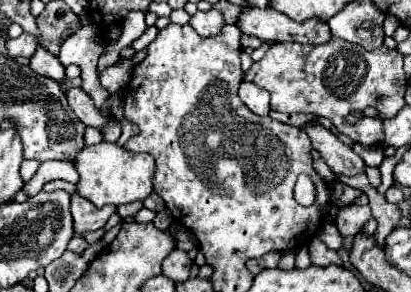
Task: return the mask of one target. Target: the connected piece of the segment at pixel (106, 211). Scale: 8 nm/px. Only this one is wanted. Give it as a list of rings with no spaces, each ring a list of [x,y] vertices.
[[[70,194],[70,212],[74,218],[74,232],[82,236],[84,232],[104,228],[106,220],[116,212],[116,206],[102,206],[96,208],[86,198],[80,198],[80,194]]]

